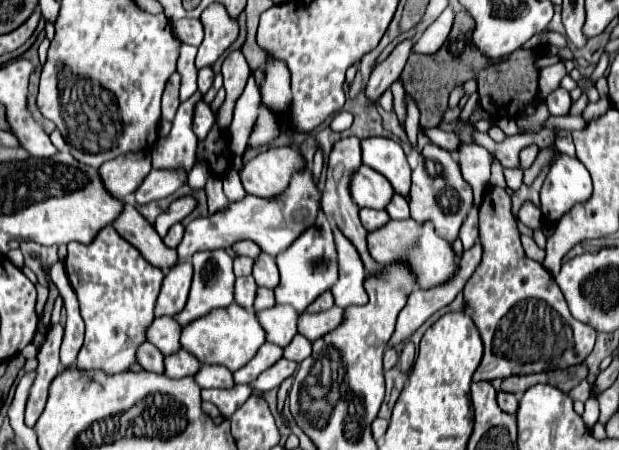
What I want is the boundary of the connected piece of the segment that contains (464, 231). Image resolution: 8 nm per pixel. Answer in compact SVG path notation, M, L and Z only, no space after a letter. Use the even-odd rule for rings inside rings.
M473 207L467 215L467 219L463 221L461 225L461 231L459 231L459 237L463 241L463 249L469 249L475 245L477 241L477 235L479 235L479 229L477 229L477 207Z

